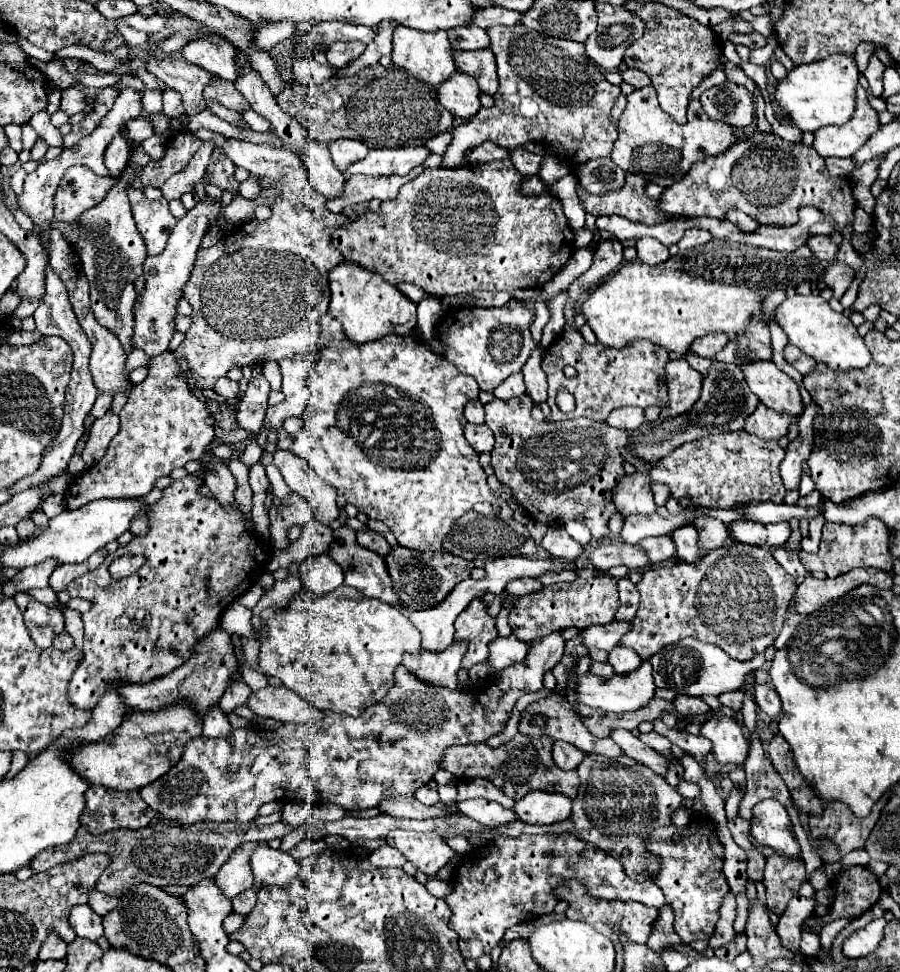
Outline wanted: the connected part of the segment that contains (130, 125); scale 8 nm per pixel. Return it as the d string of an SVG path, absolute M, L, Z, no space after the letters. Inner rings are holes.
M137 118L133 122L127 122L127 130L129 130L129 136L137 142L145 140L147 136L151 136L151 122L147 118Z

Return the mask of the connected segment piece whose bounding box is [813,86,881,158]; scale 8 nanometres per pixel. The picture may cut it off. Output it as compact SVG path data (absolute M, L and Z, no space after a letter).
M863 86L857 90L857 110L853 122L845 126L825 126L815 132L813 148L823 156L851 158L877 130L881 128L877 110L869 104L867 92Z

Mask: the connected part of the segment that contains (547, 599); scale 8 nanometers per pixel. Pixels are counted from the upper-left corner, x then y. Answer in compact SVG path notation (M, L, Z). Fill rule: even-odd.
M581 568L577 570L577 574L579 578L575 582L543 586L539 592L517 600L515 610L509 614L509 624L519 640L529 642L547 636L553 630L565 630L569 626L587 628L593 624L609 624L615 620L615 612L619 608L617 580L593 568Z

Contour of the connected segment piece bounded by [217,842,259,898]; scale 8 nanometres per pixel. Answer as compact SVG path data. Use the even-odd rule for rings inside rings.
M245 842L233 850L227 862L221 866L217 874L217 882L229 898L241 894L243 890L253 886L253 872L251 872L251 854L257 850L257 842Z

